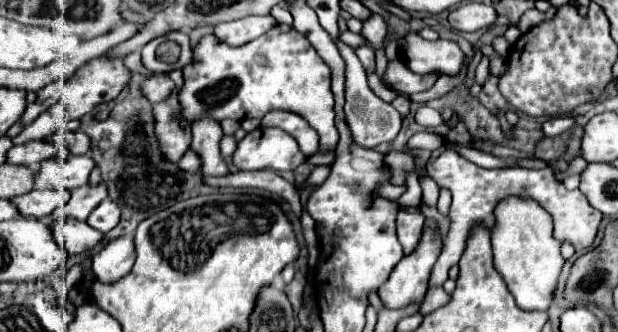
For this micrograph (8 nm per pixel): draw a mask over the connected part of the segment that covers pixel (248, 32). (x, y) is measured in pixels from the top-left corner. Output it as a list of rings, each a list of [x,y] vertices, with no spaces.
[[[247,16],[243,20],[231,20],[231,22],[217,24],[213,32],[221,42],[227,42],[231,46],[241,46],[269,32],[275,24],[277,20],[273,16]]]

